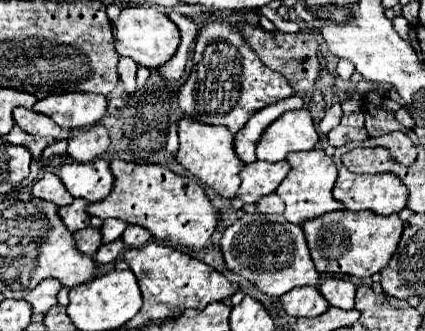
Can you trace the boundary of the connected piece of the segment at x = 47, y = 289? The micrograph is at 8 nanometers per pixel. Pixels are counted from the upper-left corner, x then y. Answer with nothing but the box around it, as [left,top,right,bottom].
[26,278,60,314]

